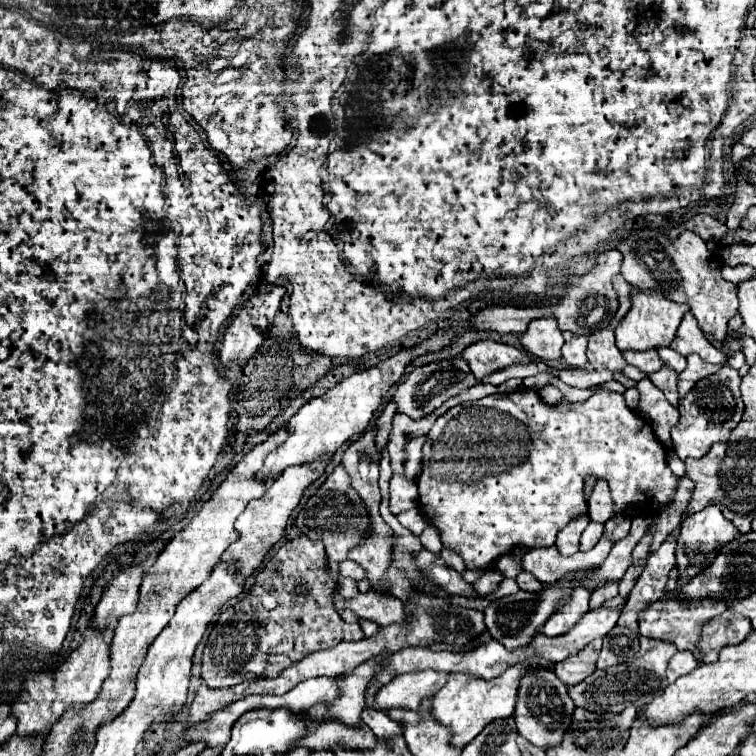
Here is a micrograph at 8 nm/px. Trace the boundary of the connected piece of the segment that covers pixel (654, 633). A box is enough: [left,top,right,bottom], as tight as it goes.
[638,596,728,658]

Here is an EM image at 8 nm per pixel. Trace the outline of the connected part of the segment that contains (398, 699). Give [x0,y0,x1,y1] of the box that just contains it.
[374,670,450,710]

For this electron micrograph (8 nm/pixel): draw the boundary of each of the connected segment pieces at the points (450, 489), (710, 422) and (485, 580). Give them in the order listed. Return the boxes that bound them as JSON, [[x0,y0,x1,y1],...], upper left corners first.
[[418,388,678,570],[670,364,744,460],[474,570,504,596]]

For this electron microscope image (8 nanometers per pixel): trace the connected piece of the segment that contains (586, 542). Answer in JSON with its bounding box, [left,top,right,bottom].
[580,522,604,552]

